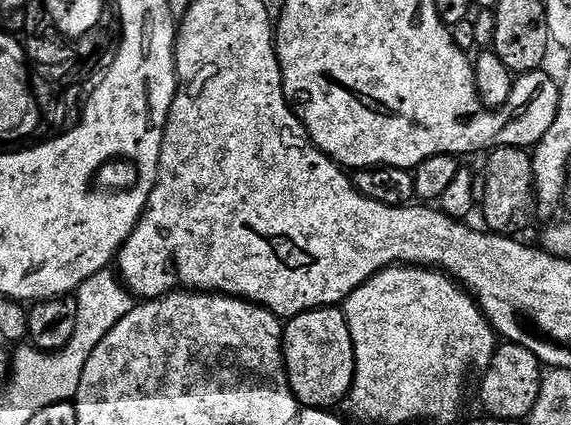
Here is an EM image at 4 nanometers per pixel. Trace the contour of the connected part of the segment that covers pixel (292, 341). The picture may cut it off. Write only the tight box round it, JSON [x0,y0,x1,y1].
[283,306,355,407]

